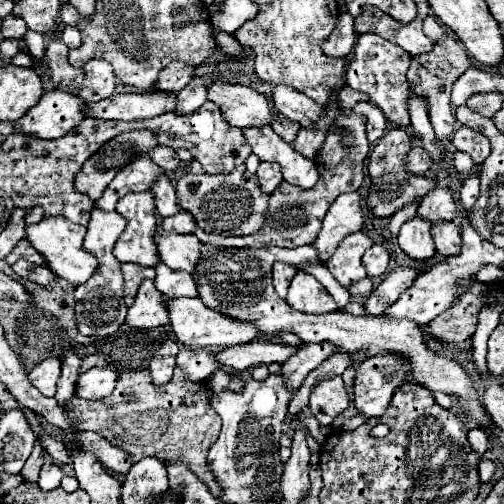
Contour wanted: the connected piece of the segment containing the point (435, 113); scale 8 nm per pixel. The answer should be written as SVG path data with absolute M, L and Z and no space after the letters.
M450 36L440 38L434 44L432 52L418 54L418 56L412 58L412 64L408 68L408 80L410 80L414 92L428 98L430 122L432 122L432 128L434 128L438 140L444 140L446 136L450 136L456 130L456 118L454 118L454 110L452 110L452 104L450 104L450 90L452 90L454 80L460 74L464 74L470 66L472 66L472 60L466 52L464 44L456 38L450 38Z

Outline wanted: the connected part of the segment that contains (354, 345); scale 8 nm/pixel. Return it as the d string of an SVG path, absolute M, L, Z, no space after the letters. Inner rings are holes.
M306 244L302 248L278 248L268 246L260 250L252 248L216 248L216 246L202 246L202 258L196 266L196 284L198 292L204 304L210 308L238 318L238 320L252 320L256 322L256 328L260 334L280 334L280 332L294 332L302 338L302 342L332 342L344 352L354 350L368 350L368 356L380 354L380 352L400 352L404 354L412 364L412 380L416 384L422 384L430 388L432 392L444 392L450 396L456 396L460 402L460 408L476 420L480 428L490 426L490 418L484 414L484 408L478 402L478 394L470 384L470 378L462 370L462 366L450 358L436 356L430 352L424 344L422 330L412 320L386 320L382 316L352 316L346 312L326 312L326 314L302 314L292 310L292 306L286 304L276 294L268 294L272 286L272 264L274 262L290 262L294 266L302 264L320 264L318 252L314 244ZM250 280L252 288L260 290L256 294L250 294Z

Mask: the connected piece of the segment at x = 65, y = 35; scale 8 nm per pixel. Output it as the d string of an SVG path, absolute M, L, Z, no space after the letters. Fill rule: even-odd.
M66 26L66 28L64 28L64 32L62 32L62 40L66 42L68 48L78 48L78 46L82 44L82 40L80 40L80 32L78 32L78 28L74 28L74 26Z

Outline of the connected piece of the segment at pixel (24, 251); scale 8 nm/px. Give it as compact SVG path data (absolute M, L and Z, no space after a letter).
M26 238L20 240L20 244L16 244L16 248L8 254L6 262L12 266L12 264L18 262L20 258L24 258L24 260L28 260L28 262L32 262L32 264L40 264L40 266L46 264L44 256L40 256L40 252L36 252L36 248L32 248L32 244L28 244Z

